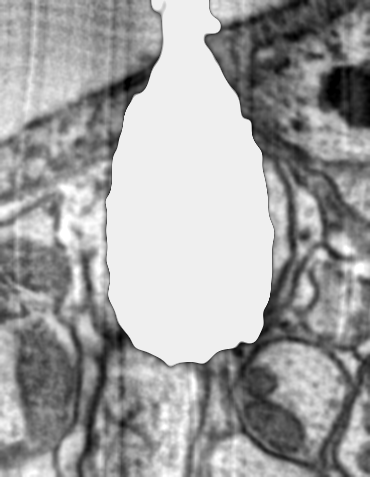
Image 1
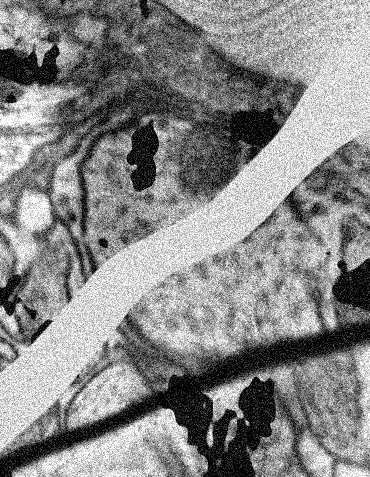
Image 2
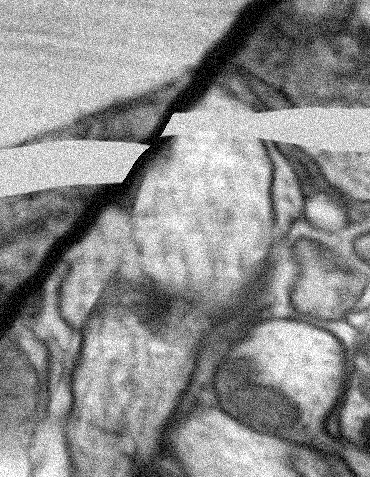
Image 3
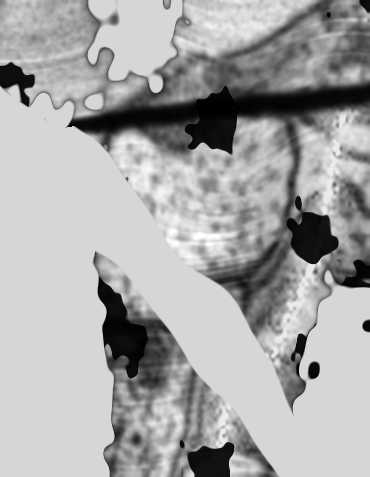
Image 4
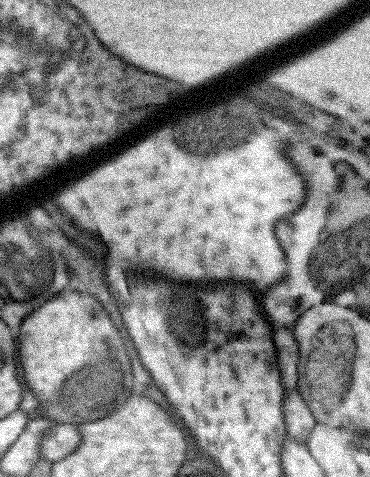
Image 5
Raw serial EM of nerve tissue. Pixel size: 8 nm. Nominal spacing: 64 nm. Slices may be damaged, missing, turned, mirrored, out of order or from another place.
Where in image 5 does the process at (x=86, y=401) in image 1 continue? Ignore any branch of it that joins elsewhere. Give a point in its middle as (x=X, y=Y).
(x=284, y=341)

